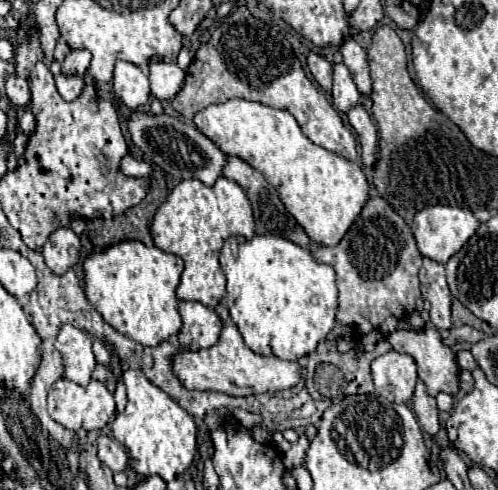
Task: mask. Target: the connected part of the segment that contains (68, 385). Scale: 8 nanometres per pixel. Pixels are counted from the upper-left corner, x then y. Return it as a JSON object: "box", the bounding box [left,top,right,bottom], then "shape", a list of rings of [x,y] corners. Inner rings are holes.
{"box":[48,377,116,431],"shape":[[[60,377],[48,391],[48,413],[54,421],[64,425],[66,429],[100,431],[110,421],[110,417],[116,413],[116,405],[114,405],[112,393],[100,381],[90,381],[86,387],[82,387],[82,385],[72,383],[66,377]]]}

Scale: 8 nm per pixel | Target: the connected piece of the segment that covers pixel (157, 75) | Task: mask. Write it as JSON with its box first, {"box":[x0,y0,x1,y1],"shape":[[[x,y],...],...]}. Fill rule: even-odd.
{"box":[150,61,184,101],"shape":[[[152,61],[150,63],[150,87],[152,95],[160,101],[172,99],[184,85],[184,71],[176,63]]]}

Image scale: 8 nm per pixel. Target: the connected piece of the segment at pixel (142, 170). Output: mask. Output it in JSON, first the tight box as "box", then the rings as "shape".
{"box":[120,155,150,177],"shape":[[[126,155],[122,159],[120,169],[128,177],[148,177],[148,173],[150,173],[150,165],[146,161],[136,161],[132,155]]]}

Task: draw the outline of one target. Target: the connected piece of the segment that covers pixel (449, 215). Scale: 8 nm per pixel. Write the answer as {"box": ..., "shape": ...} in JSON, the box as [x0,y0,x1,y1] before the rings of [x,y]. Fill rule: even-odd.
{"box":[412,205,478,263],"shape":[[[434,205],[418,211],[412,221],[412,231],[418,243],[418,249],[422,257],[434,259],[438,263],[446,263],[478,229],[478,219],[460,207],[448,207],[448,205]]]}

